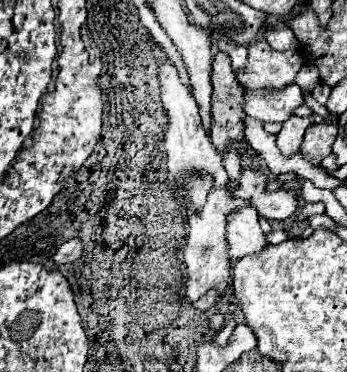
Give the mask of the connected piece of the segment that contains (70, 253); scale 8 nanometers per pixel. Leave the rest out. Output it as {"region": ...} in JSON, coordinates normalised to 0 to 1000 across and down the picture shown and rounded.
{"region":[[[199,642],[193,653],[182,653],[147,691],[147,702],[170,718],[170,712],[193,712],[193,707],[210,707],[233,691],[233,675],[239,675],[239,659],[228,642]]]}

